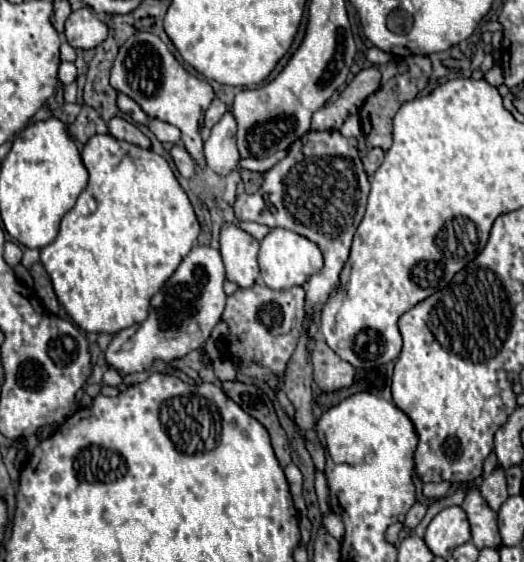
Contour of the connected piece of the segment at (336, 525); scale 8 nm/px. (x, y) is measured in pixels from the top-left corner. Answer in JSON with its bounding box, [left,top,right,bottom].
[324,513,344,541]

